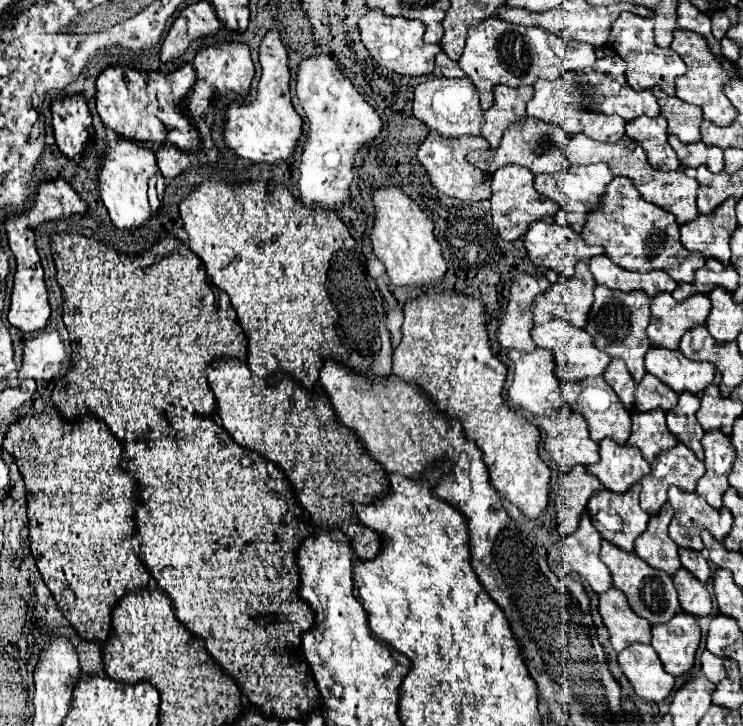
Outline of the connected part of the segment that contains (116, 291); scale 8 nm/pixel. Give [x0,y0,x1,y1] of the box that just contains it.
[50,232,246,440]

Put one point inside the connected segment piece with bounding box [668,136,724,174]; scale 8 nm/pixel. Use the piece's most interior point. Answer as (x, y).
(690, 155)

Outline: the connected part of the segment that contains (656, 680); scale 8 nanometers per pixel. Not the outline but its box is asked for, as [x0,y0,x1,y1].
[618,644,674,702]

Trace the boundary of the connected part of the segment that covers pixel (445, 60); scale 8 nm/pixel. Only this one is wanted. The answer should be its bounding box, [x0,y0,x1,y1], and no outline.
[436,52,466,78]

